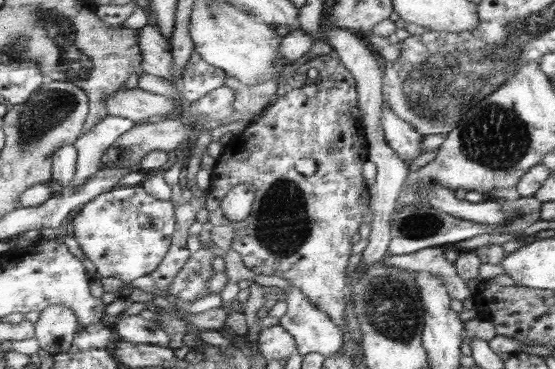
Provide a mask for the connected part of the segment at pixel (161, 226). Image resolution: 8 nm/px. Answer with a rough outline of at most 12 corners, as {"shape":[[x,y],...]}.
{"shape":[[113,187],[72,221],[96,272],[131,283],[166,257],[175,205]]}

